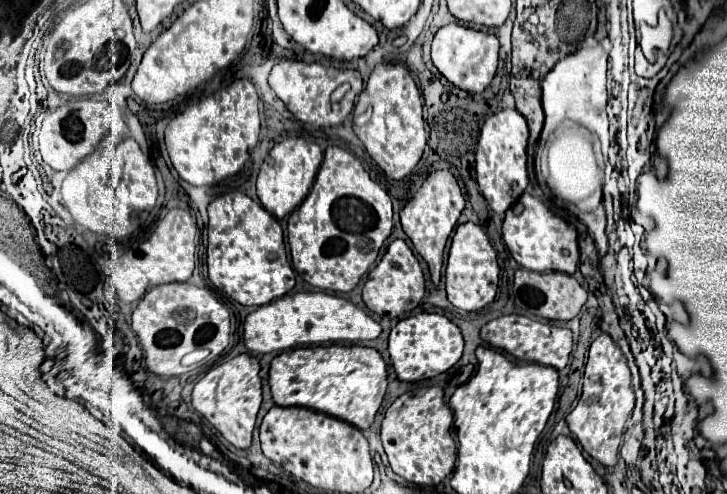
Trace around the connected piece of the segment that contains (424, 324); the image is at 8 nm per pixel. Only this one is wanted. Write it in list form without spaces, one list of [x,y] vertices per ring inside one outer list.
[[[419,313],[401,319],[389,335],[389,355],[401,381],[431,379],[451,369],[463,355],[463,337],[459,327],[439,313]]]

